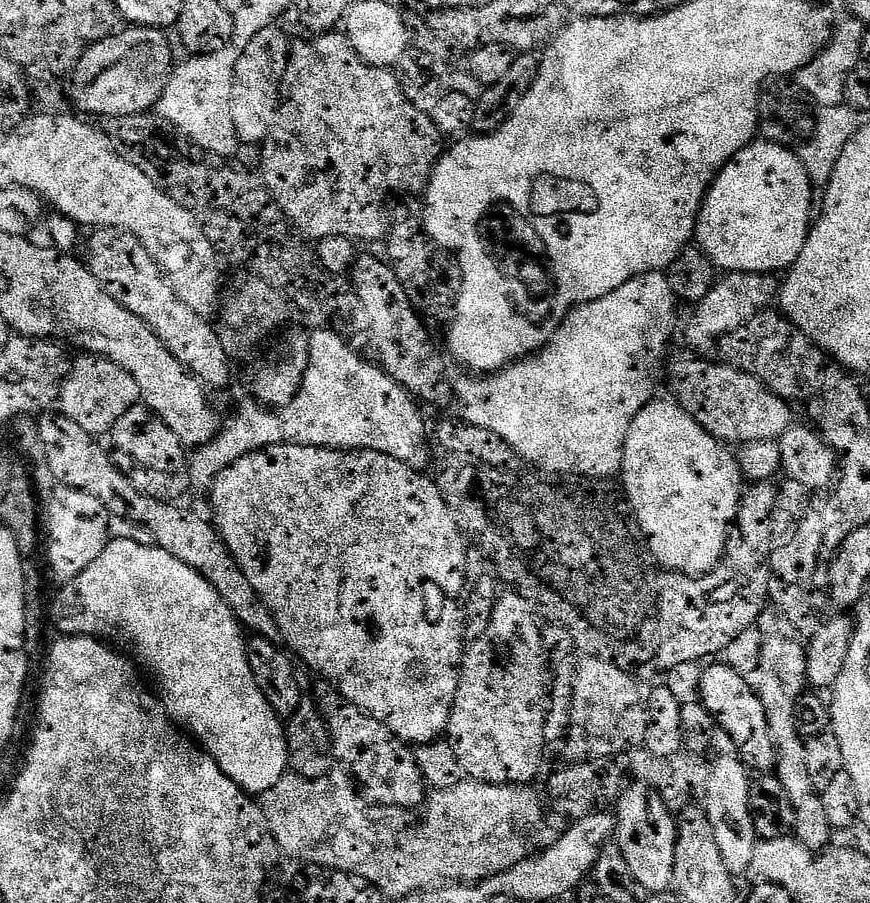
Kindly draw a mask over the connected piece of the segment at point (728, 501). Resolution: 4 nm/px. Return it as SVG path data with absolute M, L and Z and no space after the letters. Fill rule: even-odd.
M647 406L630 422L629 434L625 440L628 454L624 482L632 513L639 513L640 522L644 531L650 535L656 556L664 563L671 564L672 568L683 569L683 573L695 573L711 568L713 561L725 559L724 550L729 547L728 532L737 523L742 476L737 465L731 464L719 452L721 449L717 441L697 427L691 419L680 416L675 416L664 408Z

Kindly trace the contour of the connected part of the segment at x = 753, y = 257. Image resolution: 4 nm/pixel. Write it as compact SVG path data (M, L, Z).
M748 143L717 172L716 179L712 181L696 221L694 244L704 251L703 259L713 269L721 268L721 273L724 274L780 271L783 273L792 267L806 242L805 212L807 192L804 187L804 175L801 175L801 170L792 155L783 147L771 148Z

